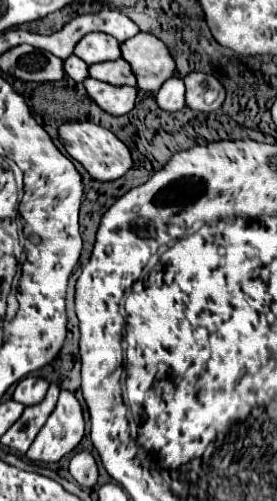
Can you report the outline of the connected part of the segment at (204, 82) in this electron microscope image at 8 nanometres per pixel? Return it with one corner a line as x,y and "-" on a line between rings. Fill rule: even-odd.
191,72
183,78
185,82
185,104
197,112
213,112
221,108
225,100
225,88
221,82
203,72
-
211,98
211,100
209,100

